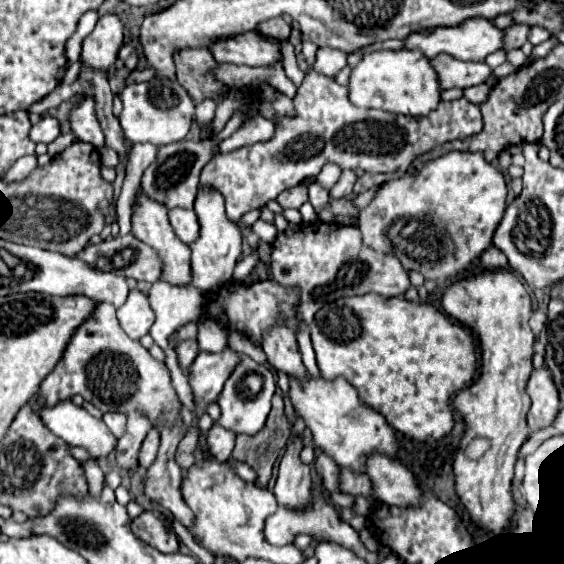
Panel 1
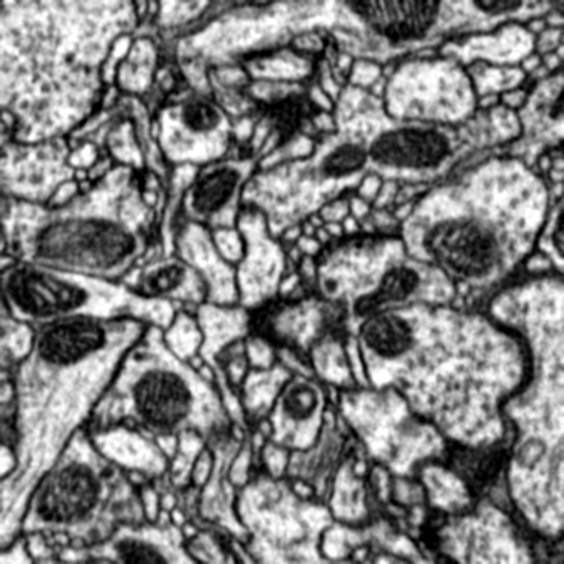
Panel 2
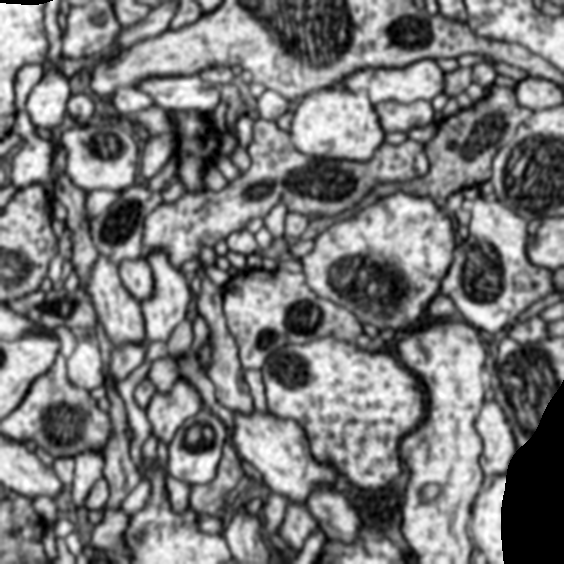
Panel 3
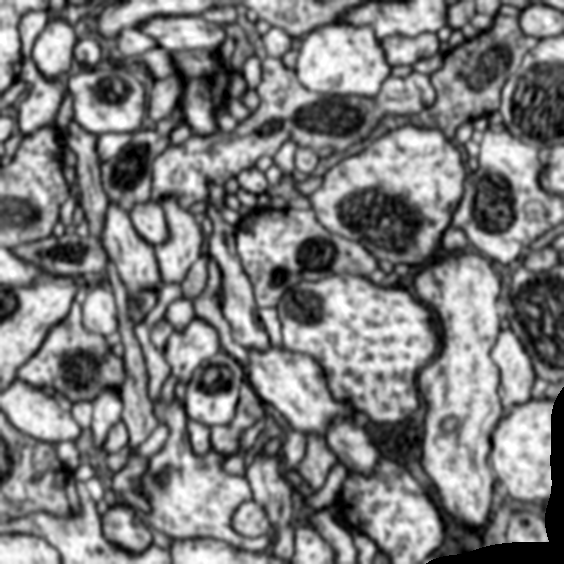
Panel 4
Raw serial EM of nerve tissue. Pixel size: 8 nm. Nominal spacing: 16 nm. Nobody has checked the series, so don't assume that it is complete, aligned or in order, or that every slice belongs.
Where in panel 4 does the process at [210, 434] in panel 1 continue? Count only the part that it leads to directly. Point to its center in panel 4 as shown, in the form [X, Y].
[200, 434]

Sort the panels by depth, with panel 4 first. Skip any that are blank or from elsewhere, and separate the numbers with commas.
4, 3, 2, 1

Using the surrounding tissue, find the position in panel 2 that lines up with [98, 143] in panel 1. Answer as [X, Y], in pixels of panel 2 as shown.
[138, 166]

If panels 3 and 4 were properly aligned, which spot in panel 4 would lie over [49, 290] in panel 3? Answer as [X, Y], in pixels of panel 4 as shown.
[61, 236]

